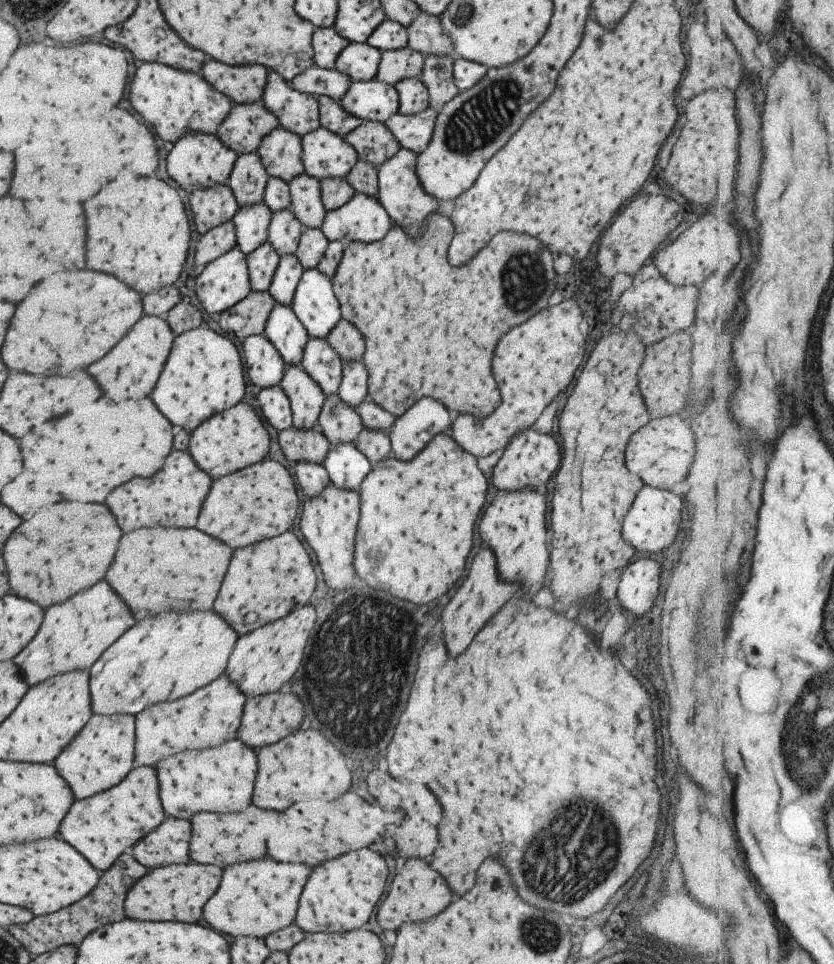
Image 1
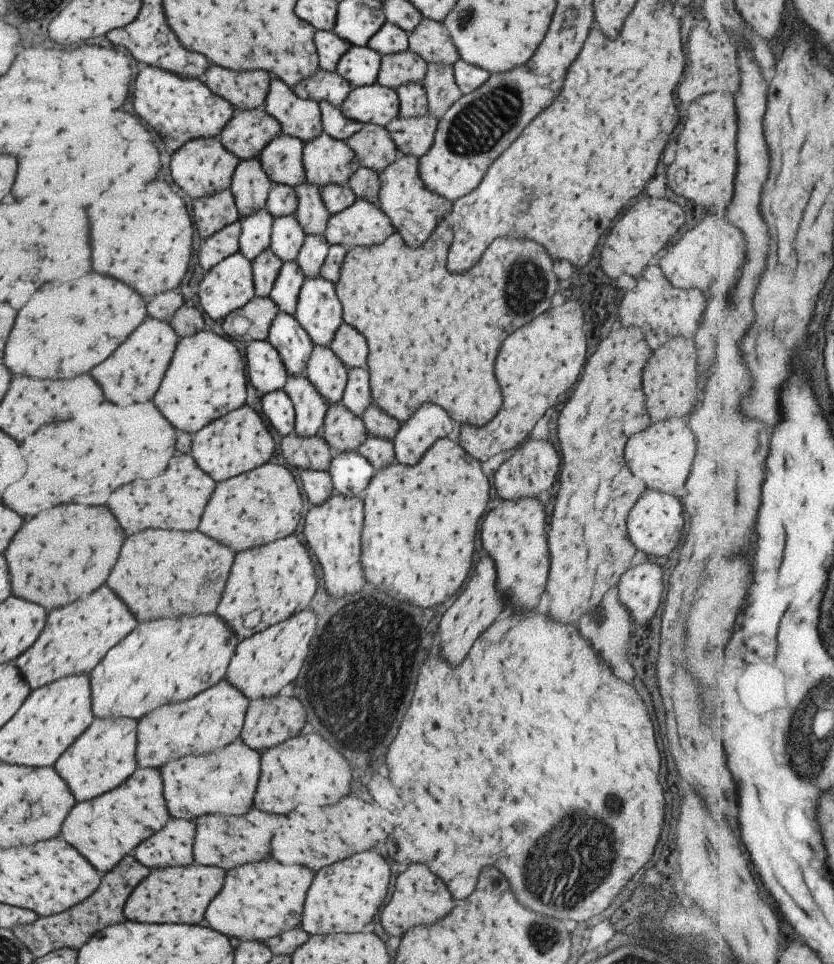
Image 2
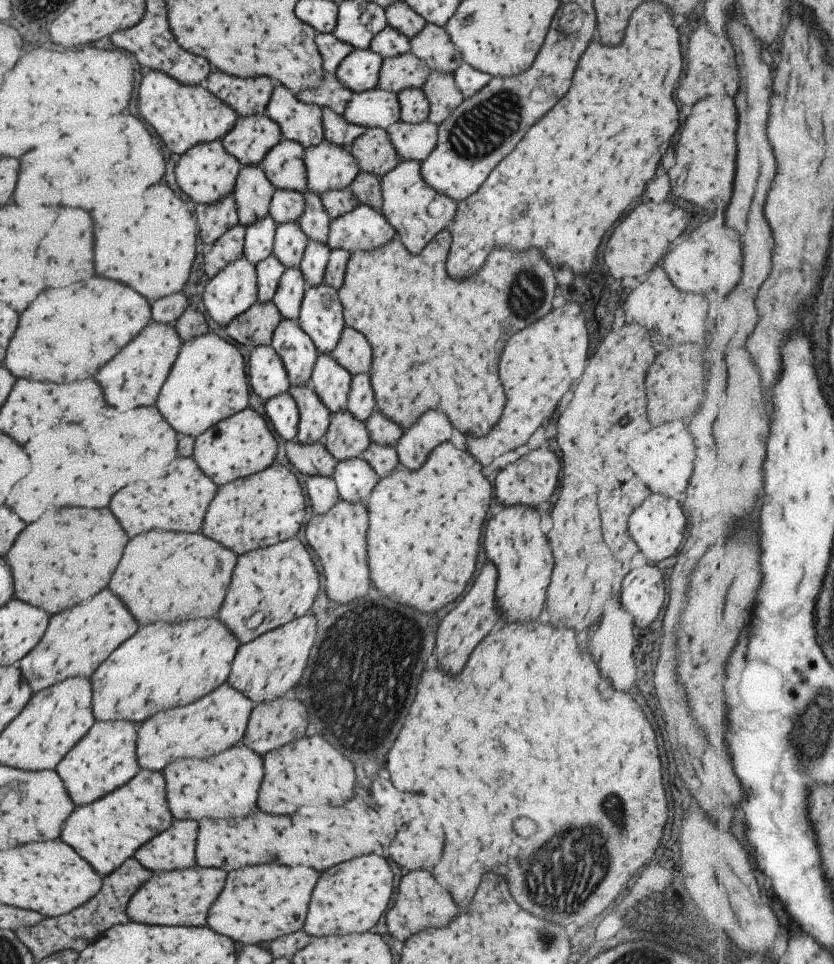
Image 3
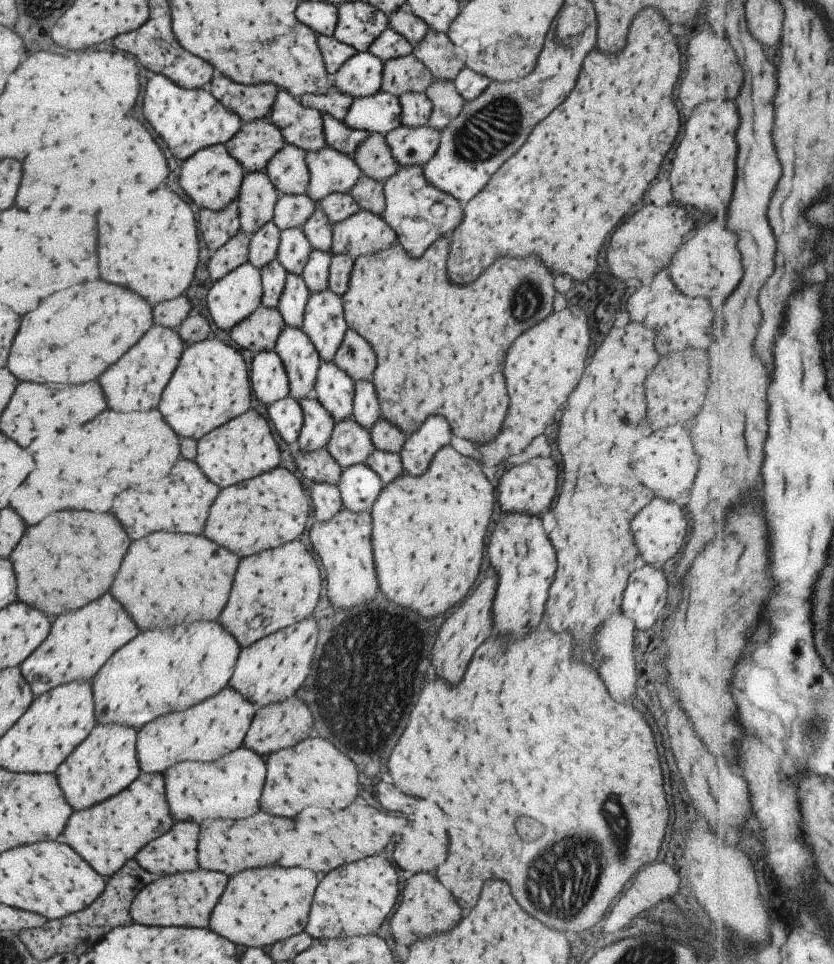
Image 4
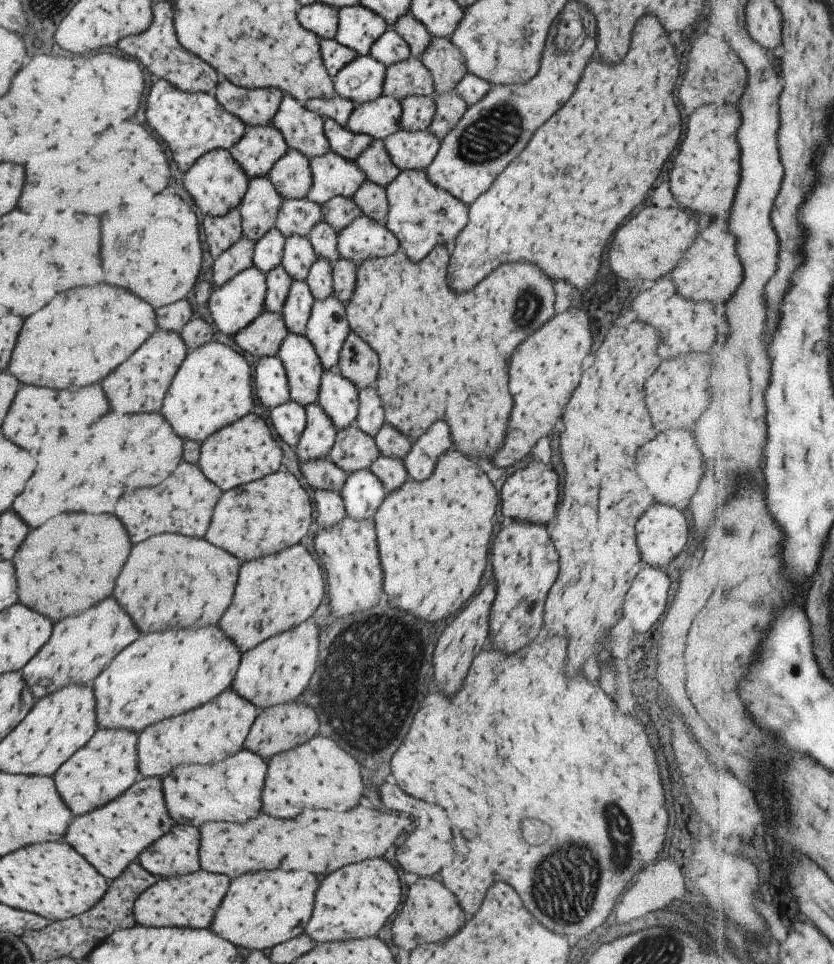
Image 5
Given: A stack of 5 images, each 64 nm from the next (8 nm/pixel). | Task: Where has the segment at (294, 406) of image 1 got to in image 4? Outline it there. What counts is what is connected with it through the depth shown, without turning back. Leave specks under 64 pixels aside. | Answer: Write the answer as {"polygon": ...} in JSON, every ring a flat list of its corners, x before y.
{"polygon":[[301,398,298,404,303,412,303,424,294,447,299,452,325,449,334,425,331,416,317,399]]}

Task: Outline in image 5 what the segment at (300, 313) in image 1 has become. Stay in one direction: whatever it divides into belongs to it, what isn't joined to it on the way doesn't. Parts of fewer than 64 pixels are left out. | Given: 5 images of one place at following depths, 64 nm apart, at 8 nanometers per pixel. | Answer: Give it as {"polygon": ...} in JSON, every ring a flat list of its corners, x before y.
{"polygon":[[335,297,313,299,305,336,313,347,323,370,333,370,339,360,339,350,350,331,345,320,344,304]]}

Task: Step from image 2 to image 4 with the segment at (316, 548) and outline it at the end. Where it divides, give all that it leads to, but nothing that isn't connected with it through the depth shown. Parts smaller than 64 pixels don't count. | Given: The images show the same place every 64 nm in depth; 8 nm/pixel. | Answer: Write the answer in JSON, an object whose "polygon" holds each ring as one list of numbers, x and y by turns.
{"polygon":[[342,507,327,522,314,521,309,528,309,542,325,572,325,594,335,608,351,608,367,602,377,592,371,550,371,518,367,512,349,512]]}

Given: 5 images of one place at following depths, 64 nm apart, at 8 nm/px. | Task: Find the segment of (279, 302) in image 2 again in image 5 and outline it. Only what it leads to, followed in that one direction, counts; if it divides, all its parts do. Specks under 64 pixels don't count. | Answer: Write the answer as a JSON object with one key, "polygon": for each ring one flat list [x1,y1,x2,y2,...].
{"polygon":[[291,281,280,314,288,333,297,334,297,336,305,334,305,325,309,320,313,299,305,281]]}

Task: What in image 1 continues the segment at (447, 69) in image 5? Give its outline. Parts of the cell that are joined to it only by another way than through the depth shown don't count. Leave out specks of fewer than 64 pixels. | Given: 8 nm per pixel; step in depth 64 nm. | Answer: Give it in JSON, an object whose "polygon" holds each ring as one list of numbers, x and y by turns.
{"polygon":[[419,11,419,16,406,28,406,47,419,52,423,58,427,56,454,57,452,42,443,30,438,17,429,16]]}

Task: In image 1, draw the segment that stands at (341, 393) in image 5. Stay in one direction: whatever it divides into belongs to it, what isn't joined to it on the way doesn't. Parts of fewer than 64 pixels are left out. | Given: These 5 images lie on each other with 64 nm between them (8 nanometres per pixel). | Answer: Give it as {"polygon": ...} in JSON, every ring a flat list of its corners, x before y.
{"polygon":[[307,339,301,354,300,367,315,381,325,397,337,395,341,382,342,360,326,340]]}

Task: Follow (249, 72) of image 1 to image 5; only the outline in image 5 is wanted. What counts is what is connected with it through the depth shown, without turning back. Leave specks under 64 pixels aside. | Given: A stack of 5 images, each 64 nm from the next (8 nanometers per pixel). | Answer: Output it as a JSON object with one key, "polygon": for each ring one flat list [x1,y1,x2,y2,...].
{"polygon":[[227,80,217,81,213,95,225,112,229,111,247,127,271,125,283,98,283,93,274,88,246,89]]}

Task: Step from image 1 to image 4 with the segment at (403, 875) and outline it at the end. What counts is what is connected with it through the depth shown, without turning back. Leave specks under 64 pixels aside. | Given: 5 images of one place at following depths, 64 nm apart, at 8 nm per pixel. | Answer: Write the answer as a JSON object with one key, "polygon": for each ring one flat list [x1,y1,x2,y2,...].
{"polygon":[[413,874,406,880,401,890,401,902,397,904,397,910,389,918,389,932,397,944,409,946,413,940,421,936,449,930,461,918,459,912,461,910,451,898,451,894,431,874]]}

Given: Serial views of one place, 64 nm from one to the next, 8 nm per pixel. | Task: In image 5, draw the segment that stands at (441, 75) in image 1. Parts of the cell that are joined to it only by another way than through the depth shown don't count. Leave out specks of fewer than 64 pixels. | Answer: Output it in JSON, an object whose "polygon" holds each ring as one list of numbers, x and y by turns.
{"polygon":[[454,90,445,94,433,92,431,97,435,102,435,112,431,124,426,129,431,136,435,136,440,141,447,136,449,130,455,128,467,106]]}

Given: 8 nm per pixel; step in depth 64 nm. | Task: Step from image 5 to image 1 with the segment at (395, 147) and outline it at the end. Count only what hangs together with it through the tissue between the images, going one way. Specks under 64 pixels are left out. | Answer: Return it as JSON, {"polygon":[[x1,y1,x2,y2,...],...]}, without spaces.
{"polygon":[[427,107,423,112,413,116,405,116,397,112,391,118,387,118,384,125,400,148,421,154,431,140,435,119,435,110]]}

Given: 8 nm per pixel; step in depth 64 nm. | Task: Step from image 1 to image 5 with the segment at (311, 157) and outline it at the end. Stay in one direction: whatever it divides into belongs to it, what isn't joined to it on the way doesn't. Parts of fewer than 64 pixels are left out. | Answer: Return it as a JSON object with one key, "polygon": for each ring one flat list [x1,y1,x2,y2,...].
{"polygon":[[331,151,323,156,308,158,308,164,312,183,306,198,315,204,325,204,333,196,351,199,365,182,365,175,356,163]]}

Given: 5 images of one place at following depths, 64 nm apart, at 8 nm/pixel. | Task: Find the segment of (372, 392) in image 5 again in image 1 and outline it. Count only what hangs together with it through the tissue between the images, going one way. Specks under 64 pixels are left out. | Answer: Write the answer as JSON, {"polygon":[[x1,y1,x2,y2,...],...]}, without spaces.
{"polygon":[[362,361,342,362,337,395,349,408,357,408,367,395,367,372]]}

